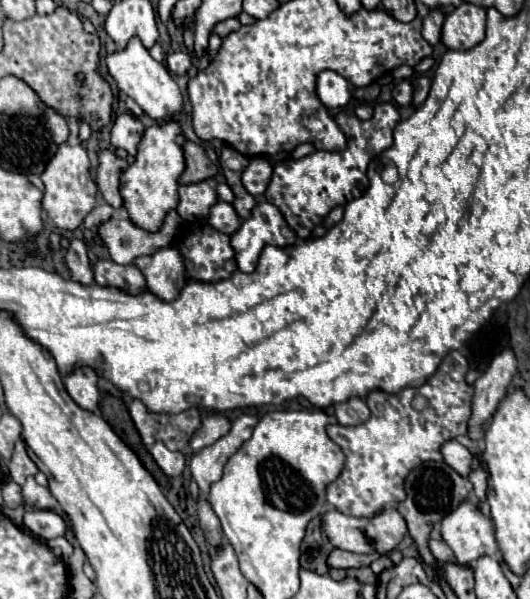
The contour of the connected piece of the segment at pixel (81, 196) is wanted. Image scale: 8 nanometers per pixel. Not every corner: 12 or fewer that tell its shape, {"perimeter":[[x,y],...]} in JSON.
{"perimeter":[[60,144],[40,174],[42,208],[74,230],[96,206],[82,144]]}

